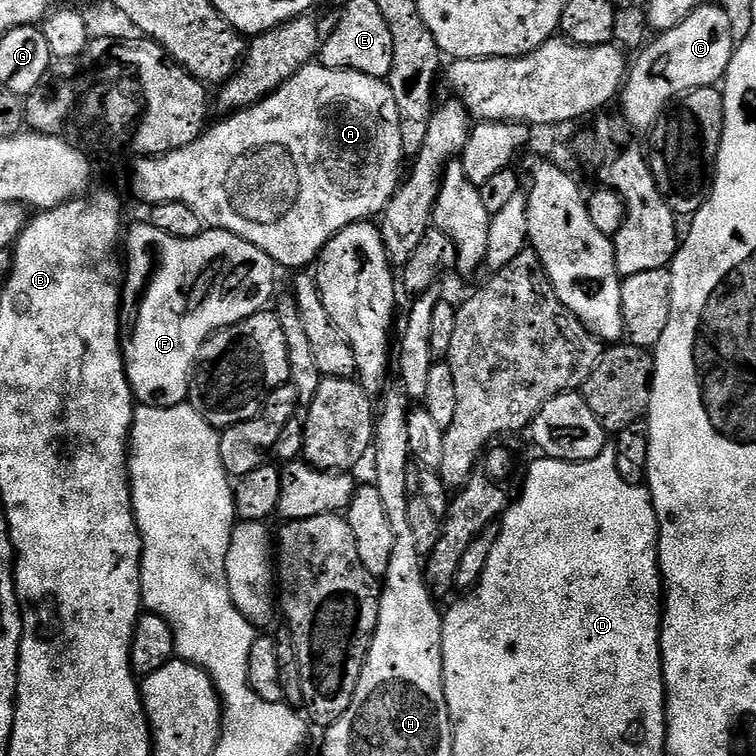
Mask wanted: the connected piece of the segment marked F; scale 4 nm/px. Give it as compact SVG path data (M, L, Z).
M141 222L127 229L122 240L122 323L120 350L133 397L146 408L173 408L185 403L200 347L208 337L267 309L276 292L278 265L238 234L208 228L194 238L174 238Z

